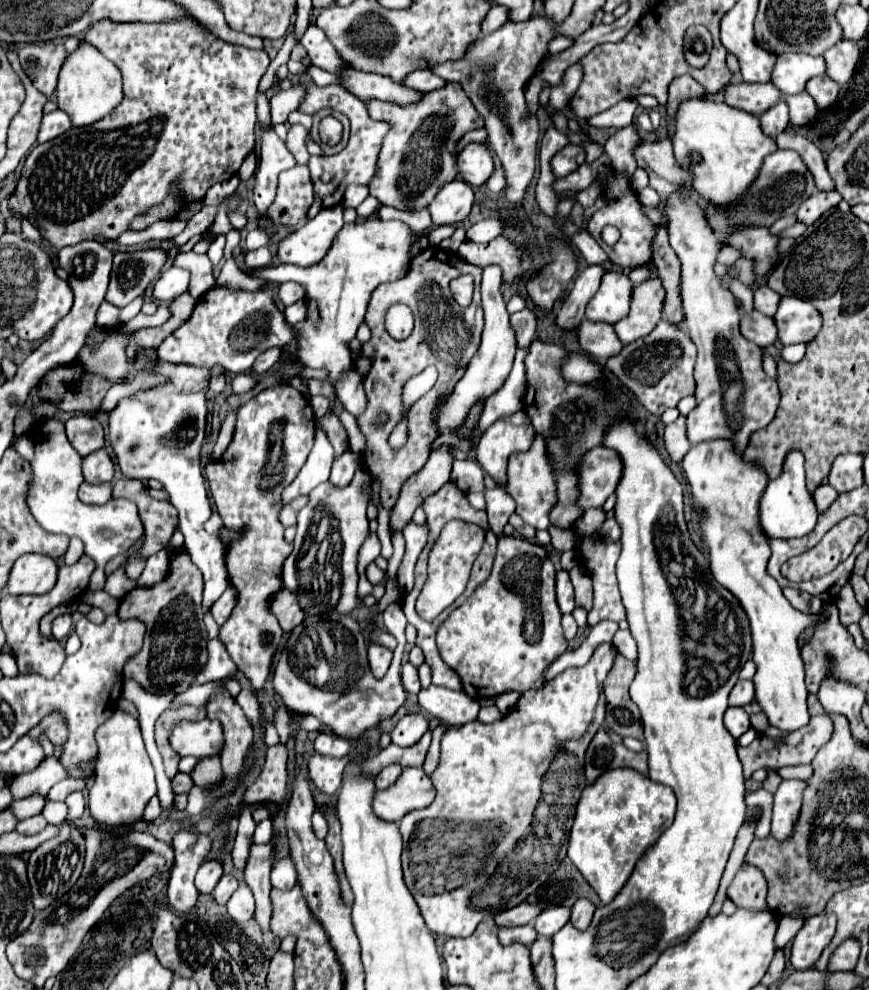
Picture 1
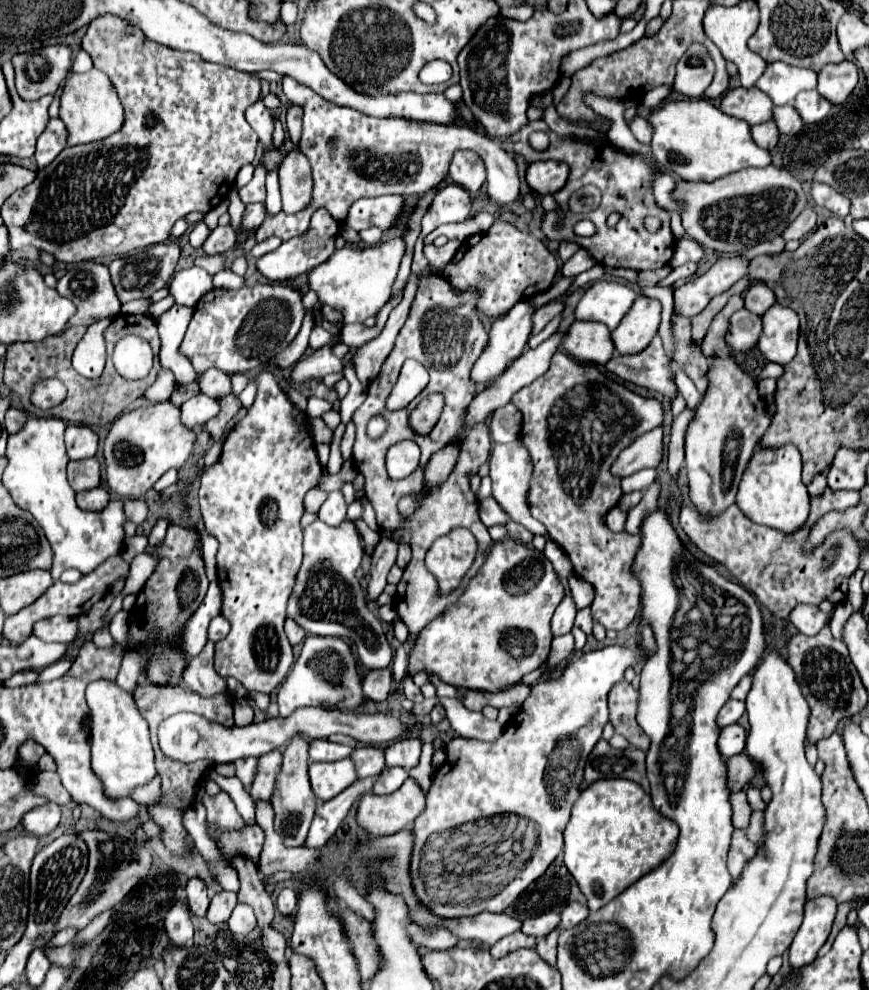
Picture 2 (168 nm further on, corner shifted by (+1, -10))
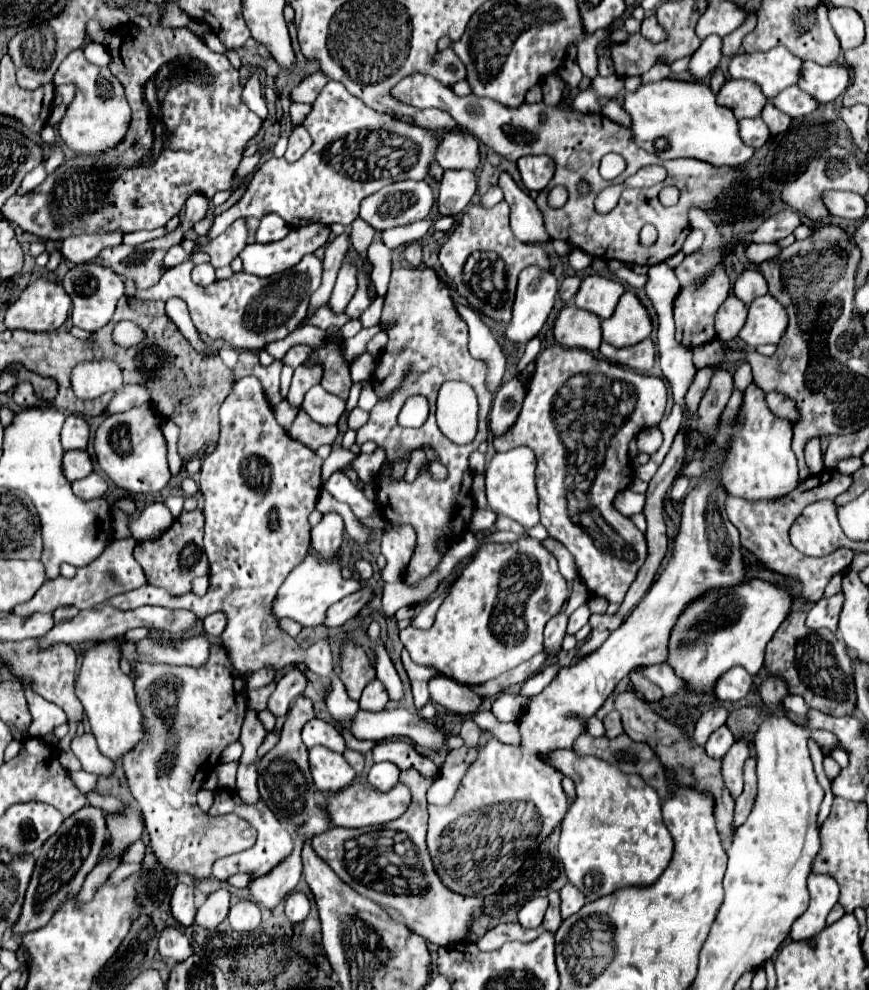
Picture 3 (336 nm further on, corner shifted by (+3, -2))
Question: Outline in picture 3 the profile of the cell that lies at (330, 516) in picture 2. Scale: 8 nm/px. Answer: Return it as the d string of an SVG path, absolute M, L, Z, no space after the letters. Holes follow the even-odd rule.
M325 512L323 520L311 530L311 548L317 558L333 558L343 542L343 518L337 512Z

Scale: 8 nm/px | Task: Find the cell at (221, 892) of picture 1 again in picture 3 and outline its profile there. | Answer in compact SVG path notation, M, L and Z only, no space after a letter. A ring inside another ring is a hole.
M217 890L213 892L205 904L197 910L197 916L195 916L195 924L205 928L205 930L213 930L217 928L227 912L229 912L229 900L231 900L231 894L227 890Z

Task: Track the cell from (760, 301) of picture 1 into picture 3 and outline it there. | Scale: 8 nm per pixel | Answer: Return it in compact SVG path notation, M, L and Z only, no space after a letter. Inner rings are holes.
M743 270L733 284L733 294L743 304L751 304L755 298L767 294L767 282L759 270Z

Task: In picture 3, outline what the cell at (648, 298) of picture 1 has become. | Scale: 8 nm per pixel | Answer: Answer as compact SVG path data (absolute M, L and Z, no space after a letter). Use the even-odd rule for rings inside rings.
M625 292L611 318L603 320L603 340L615 348L633 346L649 338L653 322L633 292Z

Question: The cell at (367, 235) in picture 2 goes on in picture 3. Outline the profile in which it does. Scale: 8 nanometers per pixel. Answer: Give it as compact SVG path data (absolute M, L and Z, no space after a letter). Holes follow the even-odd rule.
M375 238L373 244L369 246L369 260L373 264L371 282L377 288L377 296L383 296L387 292L387 284L391 276L391 250L379 238Z

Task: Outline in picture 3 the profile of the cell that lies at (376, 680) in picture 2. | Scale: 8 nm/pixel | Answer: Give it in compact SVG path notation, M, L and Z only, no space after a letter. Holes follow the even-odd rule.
M373 680L363 690L363 694L359 698L359 708L367 710L367 712L379 712L379 710L385 710L387 702L389 702L389 696L387 696L385 686L381 686L379 680Z

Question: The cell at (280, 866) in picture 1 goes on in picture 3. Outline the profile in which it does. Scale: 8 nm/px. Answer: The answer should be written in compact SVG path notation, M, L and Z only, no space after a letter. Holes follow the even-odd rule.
M293 892L285 898L285 914L289 922L301 924L309 914L309 900L303 892Z

